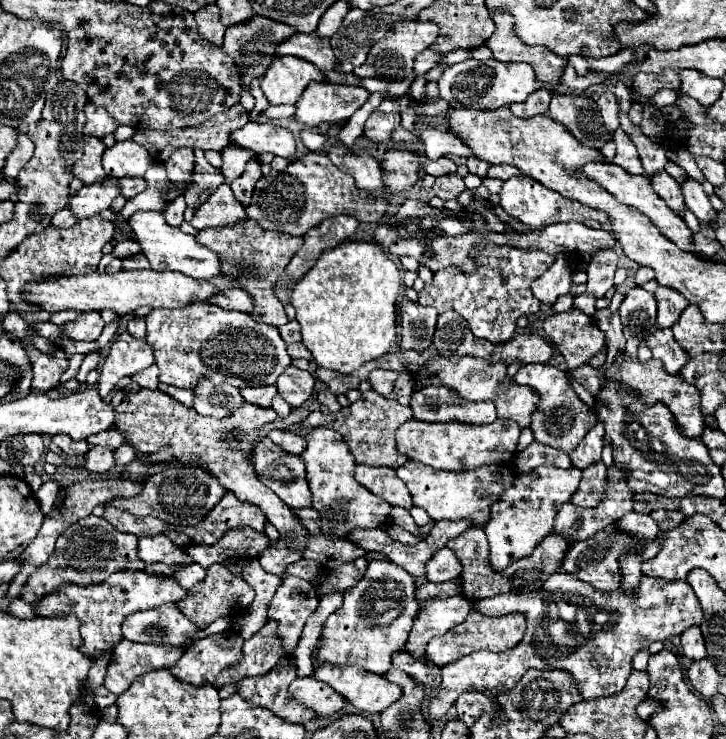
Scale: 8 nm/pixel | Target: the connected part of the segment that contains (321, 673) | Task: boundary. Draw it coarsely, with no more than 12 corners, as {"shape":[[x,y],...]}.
{"shape":[[315,664],[355,708],[379,714],[401,686],[361,666]]}

